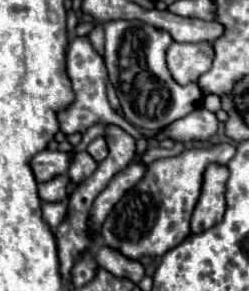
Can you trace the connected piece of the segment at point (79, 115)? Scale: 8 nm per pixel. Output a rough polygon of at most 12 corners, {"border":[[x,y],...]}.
{"border":[[73,38],[67,76],[75,102],[59,112],[61,132],[114,124],[142,134],[107,100],[105,60],[89,38]]}

